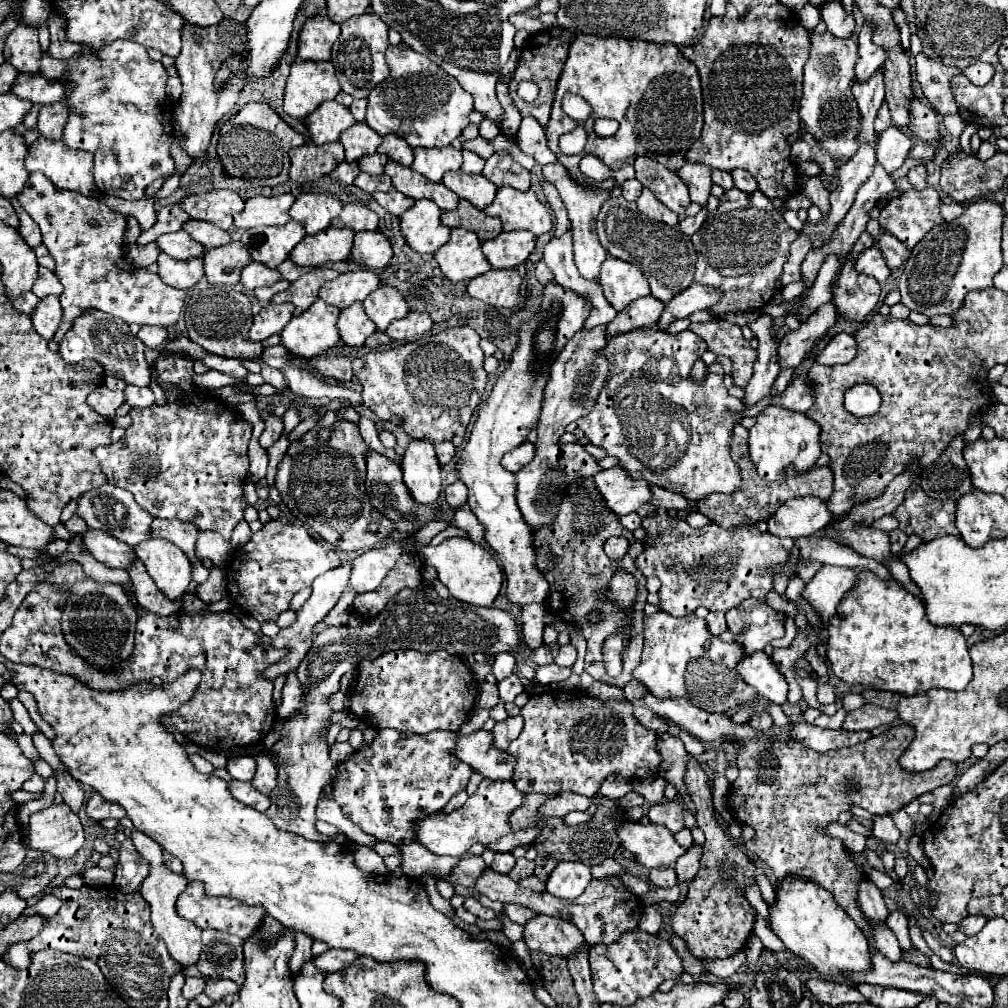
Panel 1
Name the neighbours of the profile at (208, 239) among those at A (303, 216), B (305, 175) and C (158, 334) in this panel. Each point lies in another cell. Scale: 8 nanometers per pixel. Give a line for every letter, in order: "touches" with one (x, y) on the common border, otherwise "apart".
A: apart
B: apart
C: apart

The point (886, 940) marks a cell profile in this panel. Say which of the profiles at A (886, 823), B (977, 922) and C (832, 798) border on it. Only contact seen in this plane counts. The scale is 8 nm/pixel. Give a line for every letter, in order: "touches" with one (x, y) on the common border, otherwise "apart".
A: apart
B: apart
C: touches (873, 938)

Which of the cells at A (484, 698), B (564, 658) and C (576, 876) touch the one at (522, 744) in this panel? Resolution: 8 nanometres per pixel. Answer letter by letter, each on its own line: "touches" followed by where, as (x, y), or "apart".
A: apart
B: apart
C: apart

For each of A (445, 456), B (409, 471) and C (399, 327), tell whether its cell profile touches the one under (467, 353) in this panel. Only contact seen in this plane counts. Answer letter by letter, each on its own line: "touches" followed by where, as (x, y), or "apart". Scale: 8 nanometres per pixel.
A: touches (450, 442)
B: touches (425, 438)
C: touches (412, 340)

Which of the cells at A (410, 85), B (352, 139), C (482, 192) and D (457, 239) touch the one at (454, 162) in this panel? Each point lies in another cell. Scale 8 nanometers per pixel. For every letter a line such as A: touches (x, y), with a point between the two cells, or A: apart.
A: touches (432, 147)
B: apart
C: touches (447, 172)
D: apart

